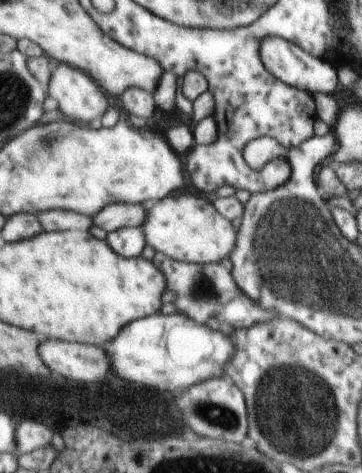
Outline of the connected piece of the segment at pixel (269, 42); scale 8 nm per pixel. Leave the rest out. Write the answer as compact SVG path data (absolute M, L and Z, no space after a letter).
M279 37L263 39L263 49L259 53L263 53L265 69L285 85L311 93L331 93L337 85L337 75L327 63Z

